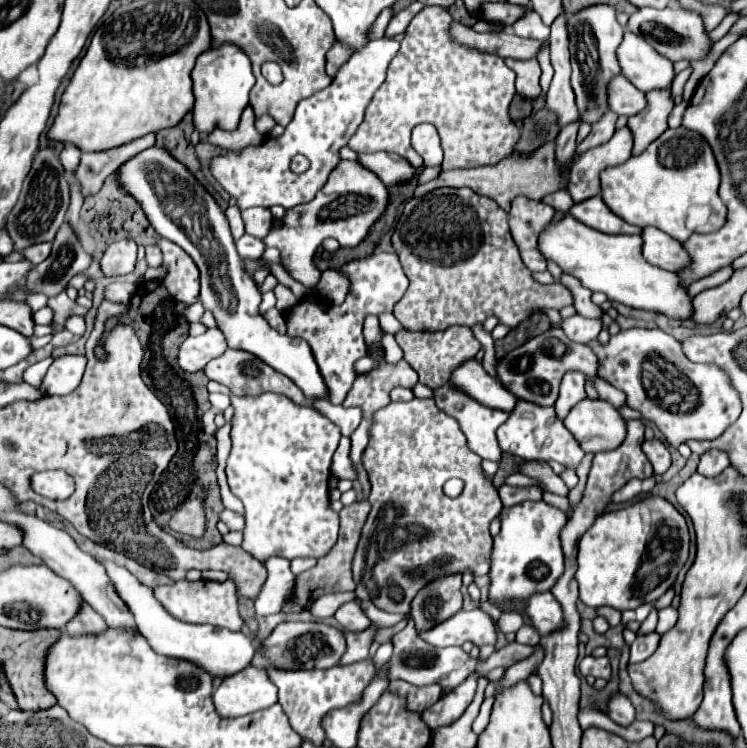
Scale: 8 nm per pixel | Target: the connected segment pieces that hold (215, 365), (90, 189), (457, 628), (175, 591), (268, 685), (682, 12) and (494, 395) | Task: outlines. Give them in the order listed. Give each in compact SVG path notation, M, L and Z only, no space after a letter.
M227 349L223 355L219 355L215 361L209 361L205 365L205 373L209 375L209 379L213 381L219 381L223 385L227 385L231 389L233 395L237 397L257 397L257 395L263 395L263 393L269 393L273 389L279 389L279 393L287 395L293 403L297 405L311 405L311 401L301 393L301 389L285 375L277 373L275 369L271 369L267 363L263 363L259 357L251 355L251 353L245 353L245 351L237 351L237 349Z
M145 135L141 139L135 139L133 143L127 143L125 147L115 147L103 153L83 153L81 155L81 163L75 171L75 179L77 185L81 187L81 195L83 199L99 193L99 189L103 187L103 181L117 171L117 167L121 167L121 163L125 163L125 159L133 159L133 155L153 147L155 143L155 135Z
M481 609L459 611L447 621L435 625L429 631L422 631L418 635L430 645L439 648L456 646L456 641L460 643L470 641L477 647L497 643L495 623Z
M181 579L171 585L157 585L153 587L153 591L155 591L155 599L167 609L167 613L179 621L195 623L195 625L209 623L231 631L241 631L243 627L243 619L239 617L239 611L237 611L237 589L231 579L223 583L209 581L209 579L199 579L199 581Z
M247 667L219 685L213 693L213 703L221 717L239 717L275 705L277 687L263 669Z
M651 7L637 9L637 13L633 13L629 17L627 29L631 33L643 37L649 45L653 45L661 55L665 55L673 63L681 61L681 59L701 61L711 53L711 49L715 45L715 41L705 31L701 15L697 15L697 11L689 11L689 9L683 9L683 7L673 7L673 9L667 7L667 9L661 9L661 11L651 9Z
M473 357L461 363L451 373L451 387L457 387L457 391L465 391L465 395L471 395L471 399L477 399L477 403L491 407L491 409L501 409L501 411L511 411L515 405L515 397L483 369L483 365Z

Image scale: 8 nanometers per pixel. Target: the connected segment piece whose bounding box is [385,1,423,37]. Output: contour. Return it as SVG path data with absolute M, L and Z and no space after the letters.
M415 1L415 3L411 3L409 7L405 7L405 9L401 9L393 19L391 19L391 23L387 25L387 29L385 29L385 35L389 35L389 37L395 37L395 35L399 35L399 33L403 33L405 29L407 29L407 25L409 25L409 21L421 11L421 3L419 1Z

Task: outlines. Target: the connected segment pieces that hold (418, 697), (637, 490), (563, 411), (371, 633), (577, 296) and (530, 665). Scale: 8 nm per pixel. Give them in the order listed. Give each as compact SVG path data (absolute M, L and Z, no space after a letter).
M391 681L387 687L391 693L399 695L405 699L405 709L413 713L423 713L429 709L433 703L441 699L441 687L439 685L429 685L429 687L415 687L405 681Z
M637 478L631 479L625 486L616 491L612 496L612 501L616 504L626 503L642 492L642 481Z
M569 371L565 373L563 381L561 381L561 393L559 399L555 403L557 409L557 417L563 421L565 415L569 415L569 411L579 403L579 399L585 399L585 375L579 371Z
M371 625L369 629L361 631L361 633L345 633L347 637L347 651L341 659L343 665L351 665L351 663L357 663L357 661L363 661L369 657L369 647L371 643L375 641L375 635L379 631L379 625Z
M561 275L559 283L563 283L571 295L573 295L573 307L577 309L579 315L583 317L595 317L599 319L601 317L601 309L597 305L591 303L591 291L587 287L581 287L581 281L579 279L573 279L573 275Z
M541 643L533 645L533 655L527 655L525 659L521 659L521 663L515 663L513 667L509 667L501 685L499 685L499 689L509 687L509 685L517 683L519 679L531 677L537 671L537 667L541 665L541 655L545 655L545 651L541 651Z

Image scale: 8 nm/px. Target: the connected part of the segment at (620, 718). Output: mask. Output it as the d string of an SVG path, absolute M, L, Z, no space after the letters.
M617 693L611 701L609 701L609 713L607 713L615 723L619 723L621 727L629 727L635 721L635 709L631 705L631 701Z

